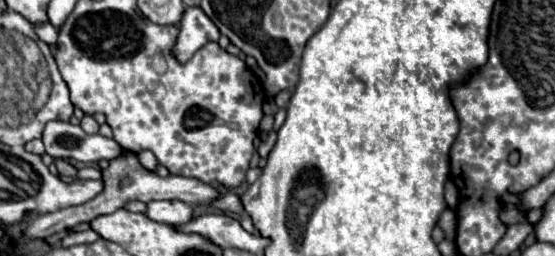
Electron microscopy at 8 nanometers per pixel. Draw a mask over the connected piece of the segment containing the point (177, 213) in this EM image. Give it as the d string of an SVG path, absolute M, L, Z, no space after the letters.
M149 201L145 215L159 223L177 225L187 223L193 217L193 209L181 201Z

